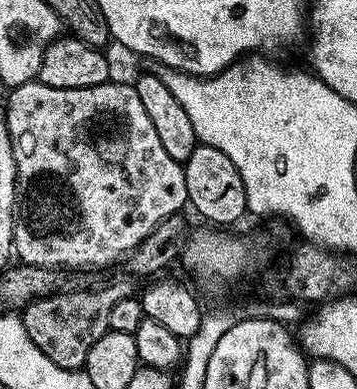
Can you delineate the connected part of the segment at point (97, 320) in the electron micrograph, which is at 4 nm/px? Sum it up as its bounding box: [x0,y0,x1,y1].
[19,275,134,370]

